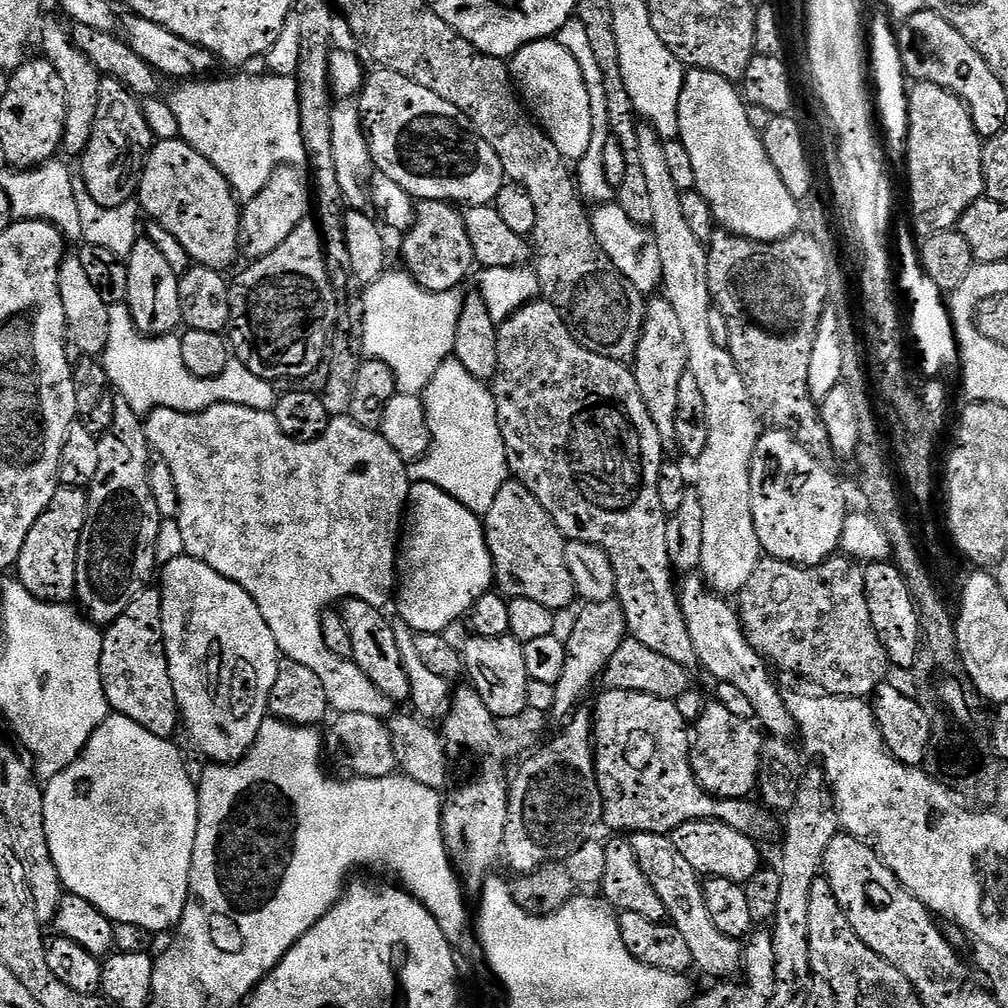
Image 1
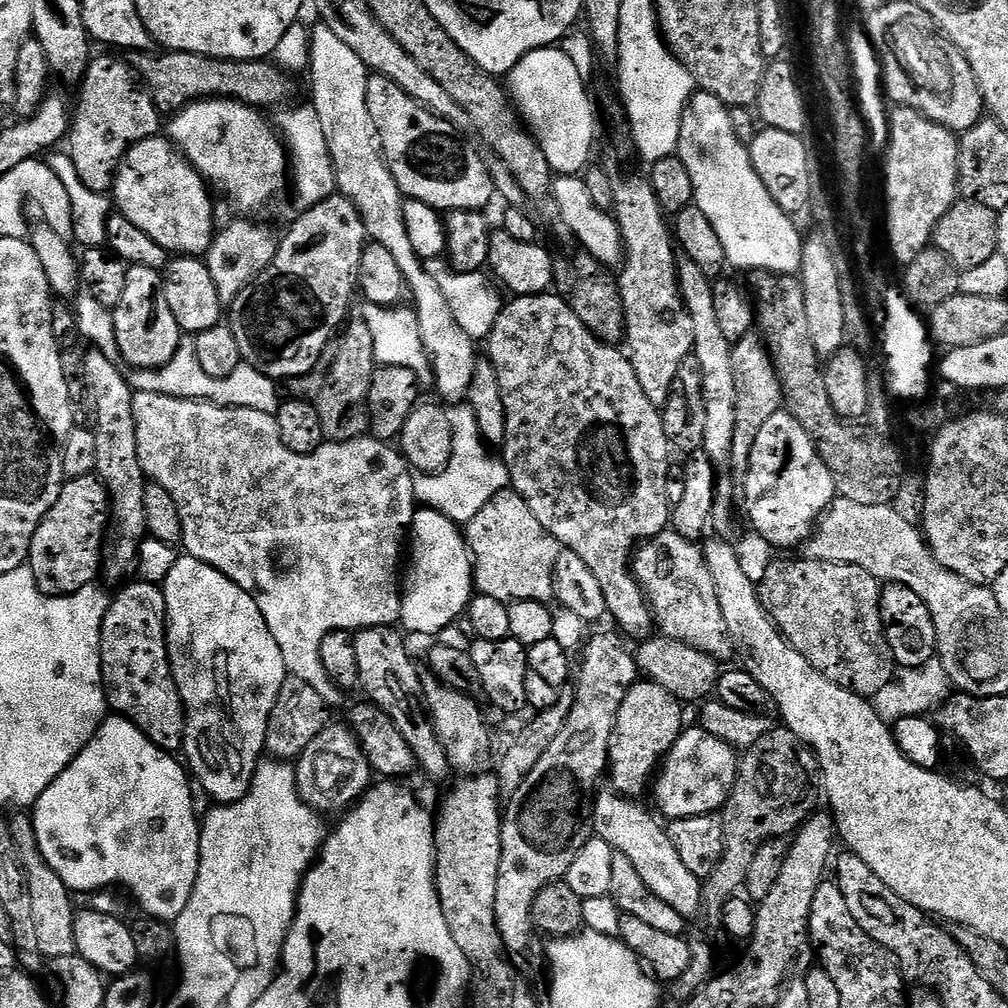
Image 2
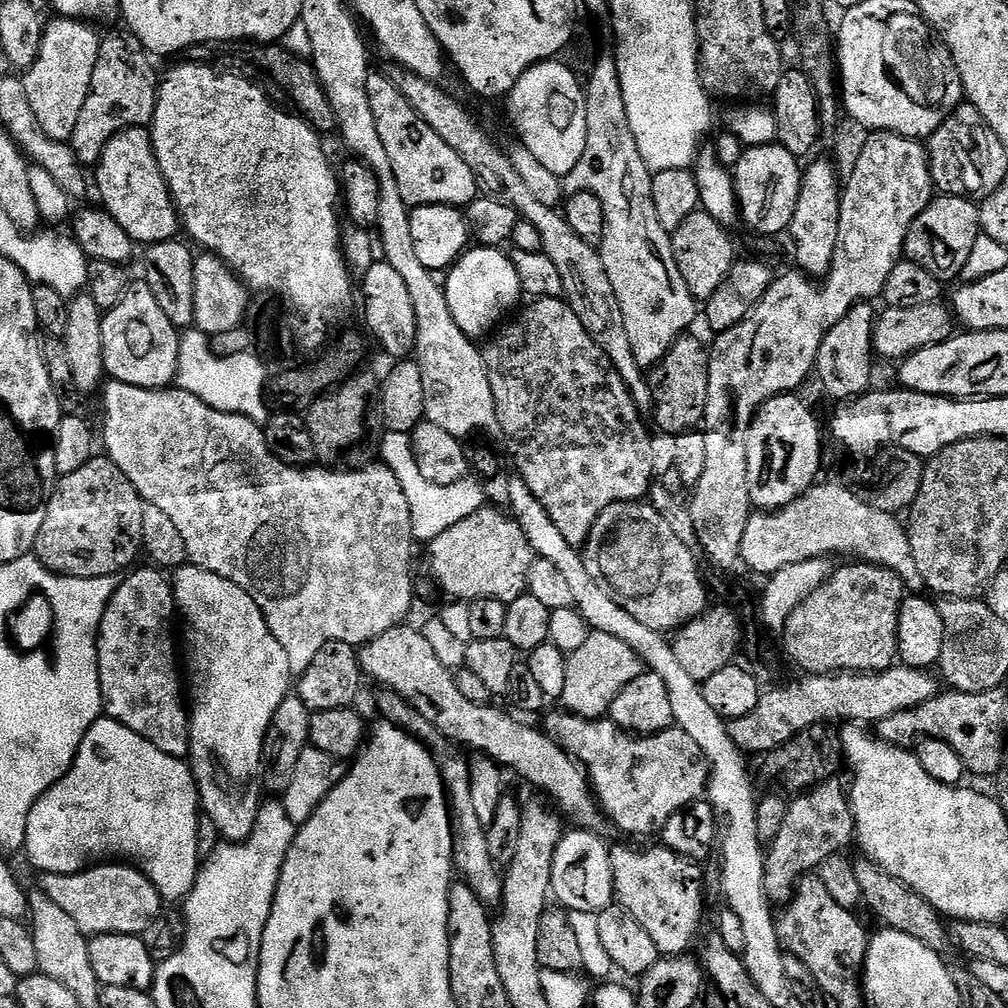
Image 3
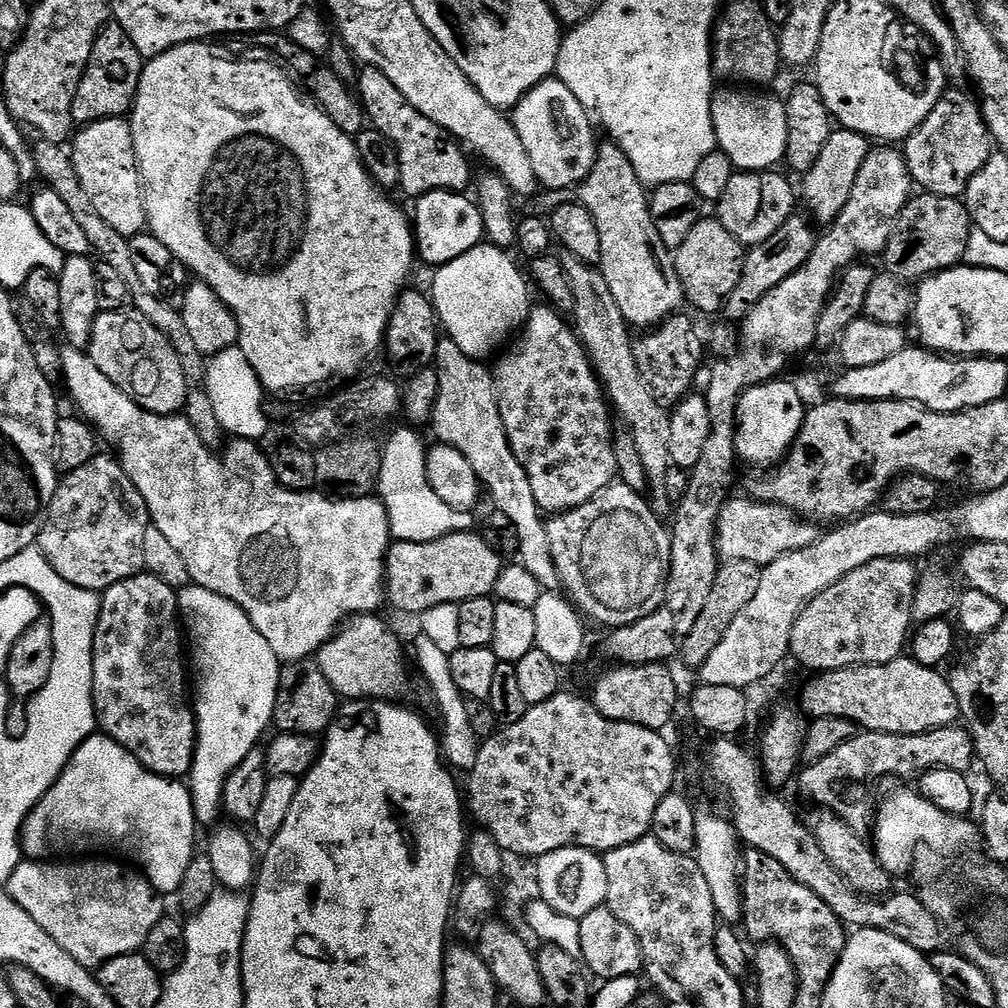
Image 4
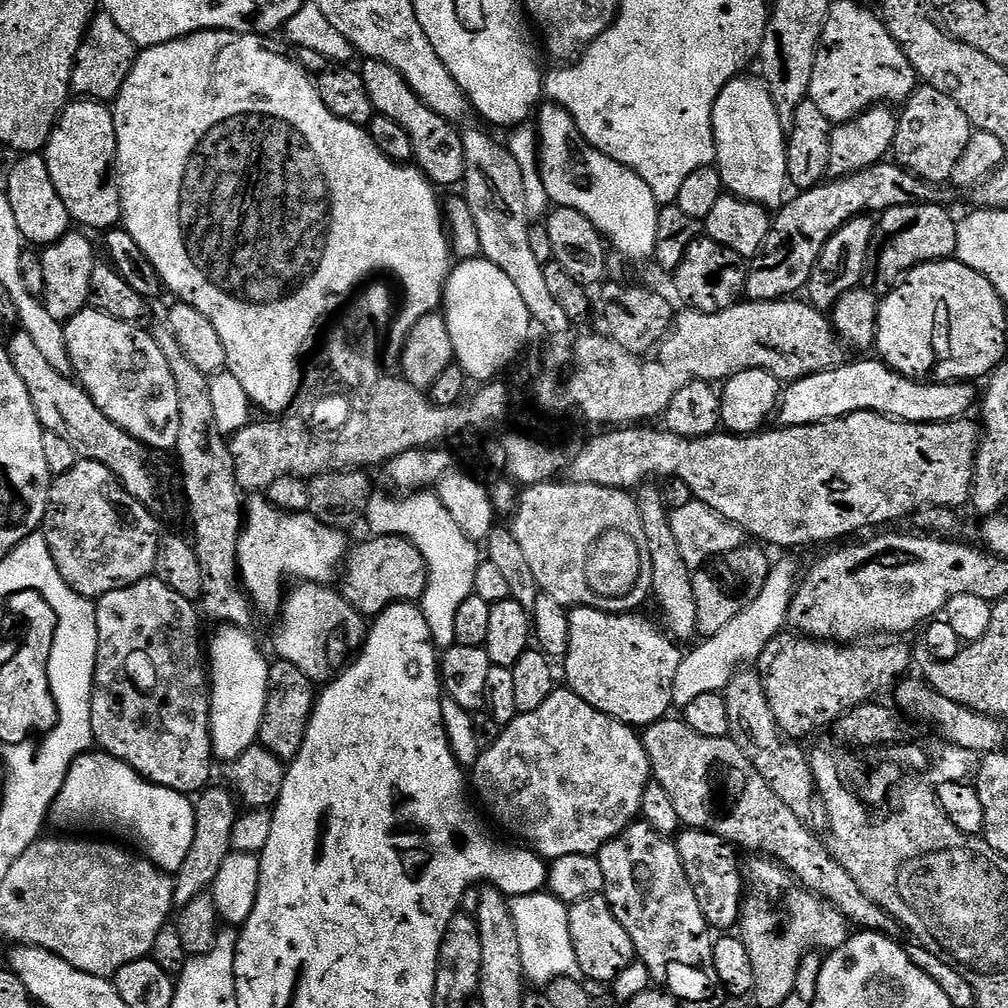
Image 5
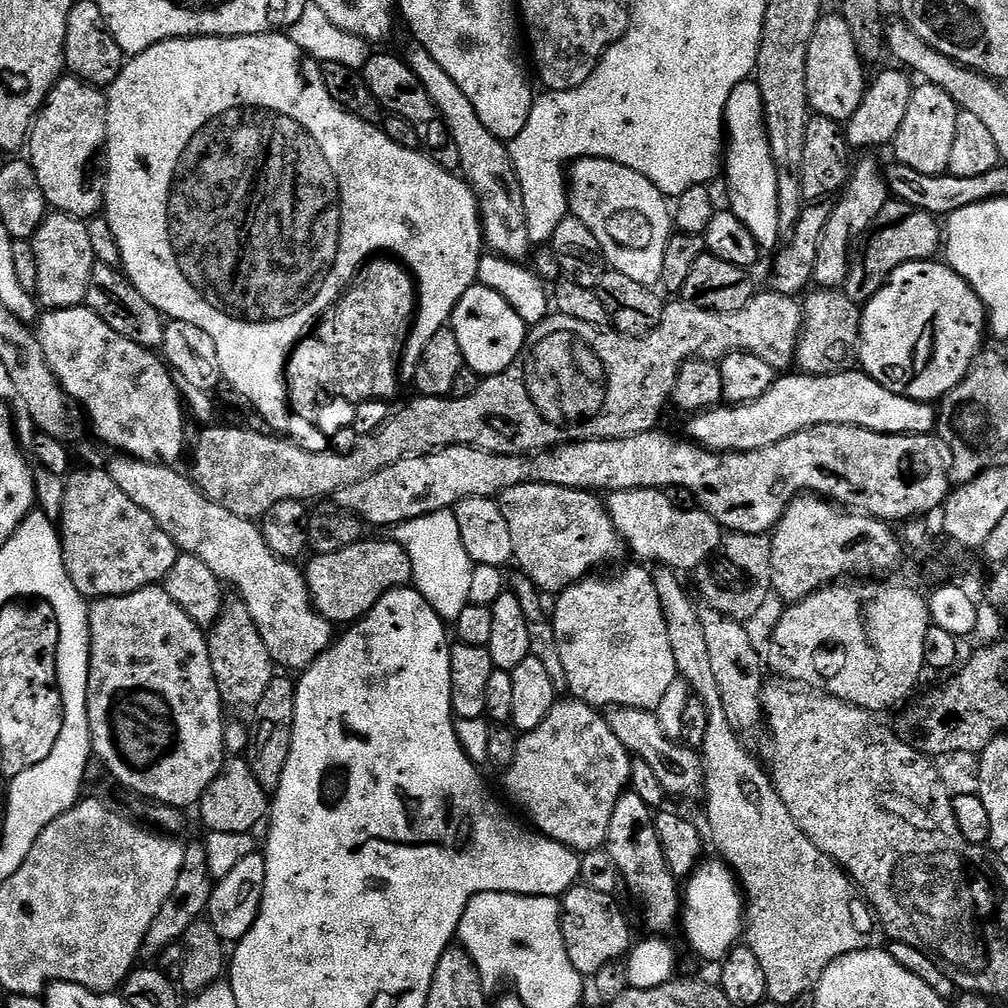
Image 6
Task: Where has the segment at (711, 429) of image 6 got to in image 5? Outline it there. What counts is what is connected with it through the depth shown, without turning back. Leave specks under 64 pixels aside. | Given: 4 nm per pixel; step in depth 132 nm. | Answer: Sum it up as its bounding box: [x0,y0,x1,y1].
[778,359,978,428]

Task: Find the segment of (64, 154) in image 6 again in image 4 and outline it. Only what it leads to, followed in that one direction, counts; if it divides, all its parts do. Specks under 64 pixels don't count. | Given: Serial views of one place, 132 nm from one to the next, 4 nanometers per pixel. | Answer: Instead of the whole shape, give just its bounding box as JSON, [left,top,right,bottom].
[70,116,148,236]

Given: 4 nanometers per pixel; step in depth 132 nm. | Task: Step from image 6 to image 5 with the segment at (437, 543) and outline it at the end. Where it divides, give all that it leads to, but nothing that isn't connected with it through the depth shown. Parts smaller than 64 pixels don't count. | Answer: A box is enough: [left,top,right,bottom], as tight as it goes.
[366,491,482,649]

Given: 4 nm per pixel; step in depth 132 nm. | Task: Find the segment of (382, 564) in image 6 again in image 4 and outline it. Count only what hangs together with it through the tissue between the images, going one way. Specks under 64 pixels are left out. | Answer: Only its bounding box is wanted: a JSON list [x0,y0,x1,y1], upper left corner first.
[386,531,505,614]

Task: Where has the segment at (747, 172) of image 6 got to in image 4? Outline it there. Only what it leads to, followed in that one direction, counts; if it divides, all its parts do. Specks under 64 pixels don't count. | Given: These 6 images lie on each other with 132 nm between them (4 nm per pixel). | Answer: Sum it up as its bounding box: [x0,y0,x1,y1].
[712,86,786,172]

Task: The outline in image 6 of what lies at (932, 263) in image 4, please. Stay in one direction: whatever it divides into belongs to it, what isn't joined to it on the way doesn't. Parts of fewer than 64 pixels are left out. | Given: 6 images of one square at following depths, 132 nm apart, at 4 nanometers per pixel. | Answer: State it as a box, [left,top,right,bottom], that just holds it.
[842,198,942,306]

